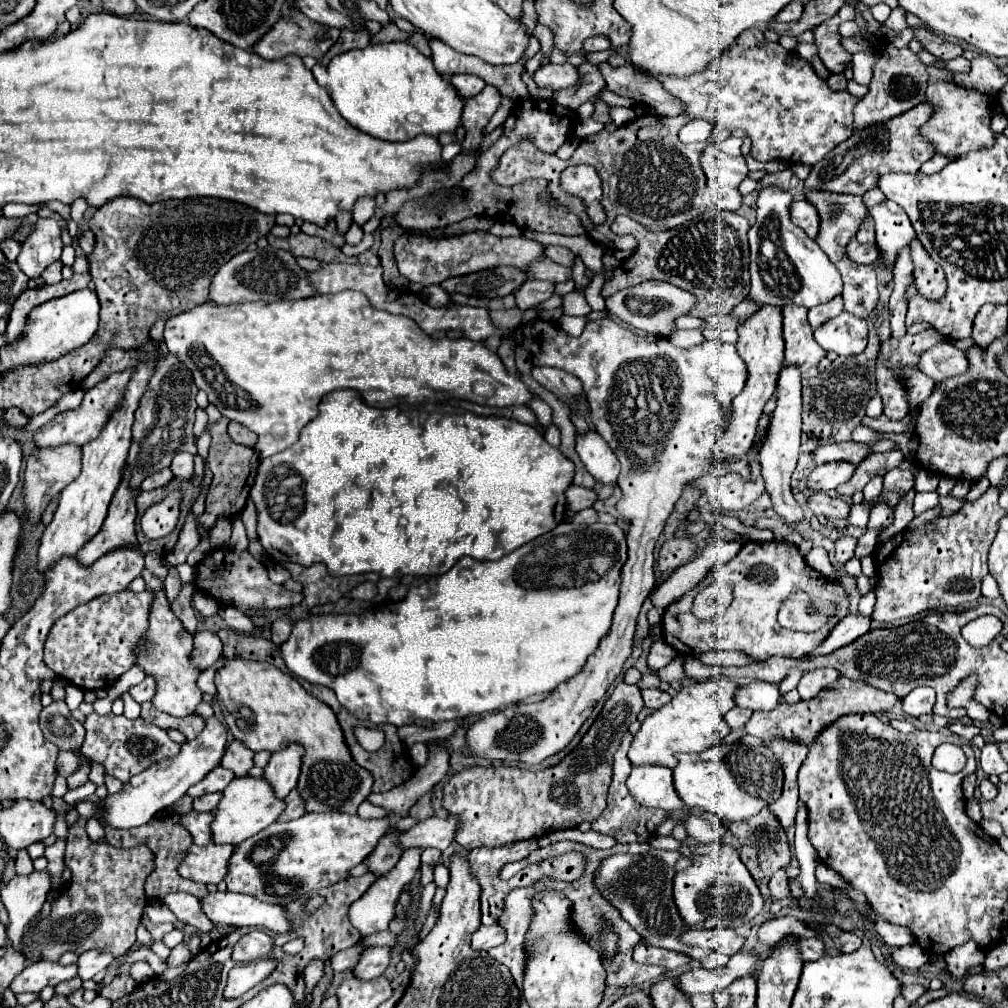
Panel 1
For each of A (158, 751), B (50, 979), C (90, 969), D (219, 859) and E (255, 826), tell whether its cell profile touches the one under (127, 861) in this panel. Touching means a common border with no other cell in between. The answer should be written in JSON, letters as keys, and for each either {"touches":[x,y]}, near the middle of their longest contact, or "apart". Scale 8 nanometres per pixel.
{"A":"apart","B":{"touches":[43,960]},"C":{"touches":[100,949]},"D":"apart","E":"apart"}

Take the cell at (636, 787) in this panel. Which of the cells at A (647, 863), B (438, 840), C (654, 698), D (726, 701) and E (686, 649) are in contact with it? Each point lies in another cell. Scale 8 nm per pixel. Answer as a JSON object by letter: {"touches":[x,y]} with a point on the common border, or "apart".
{"A":"apart","B":"apart","C":"apart","D":{"touches":[654,764]},"E":"apart"}

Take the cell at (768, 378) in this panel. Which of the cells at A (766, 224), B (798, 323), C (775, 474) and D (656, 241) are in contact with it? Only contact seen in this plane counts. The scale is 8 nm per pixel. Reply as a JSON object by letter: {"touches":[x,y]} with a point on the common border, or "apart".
{"A":{"touches":[764,304]},"B":{"touches":[783,335]},"C":{"touches":[764,432]},"D":{"touches":[738,304]}}

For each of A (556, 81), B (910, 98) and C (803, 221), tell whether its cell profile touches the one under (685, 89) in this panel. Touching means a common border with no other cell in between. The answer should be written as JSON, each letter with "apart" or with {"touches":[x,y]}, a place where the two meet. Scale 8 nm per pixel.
{"A":"apart","B":{"touches":[852,113]},"C":"apart"}

